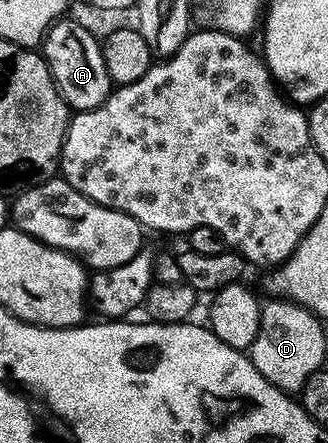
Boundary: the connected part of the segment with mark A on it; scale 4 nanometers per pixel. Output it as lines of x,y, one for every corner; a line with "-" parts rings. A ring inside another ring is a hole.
71,17
57,19
44,34
42,54
54,77
56,88
69,108
89,111
106,102
114,84
106,73
104,48
101,40
92,36
82,25
78,25

